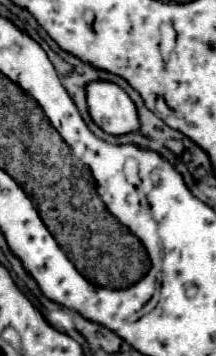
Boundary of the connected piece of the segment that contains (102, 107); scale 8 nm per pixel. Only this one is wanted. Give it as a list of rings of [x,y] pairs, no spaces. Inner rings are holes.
[[[93,80],[85,88],[87,106],[93,122],[109,134],[127,134],[139,130],[137,110],[127,92],[113,82]]]

